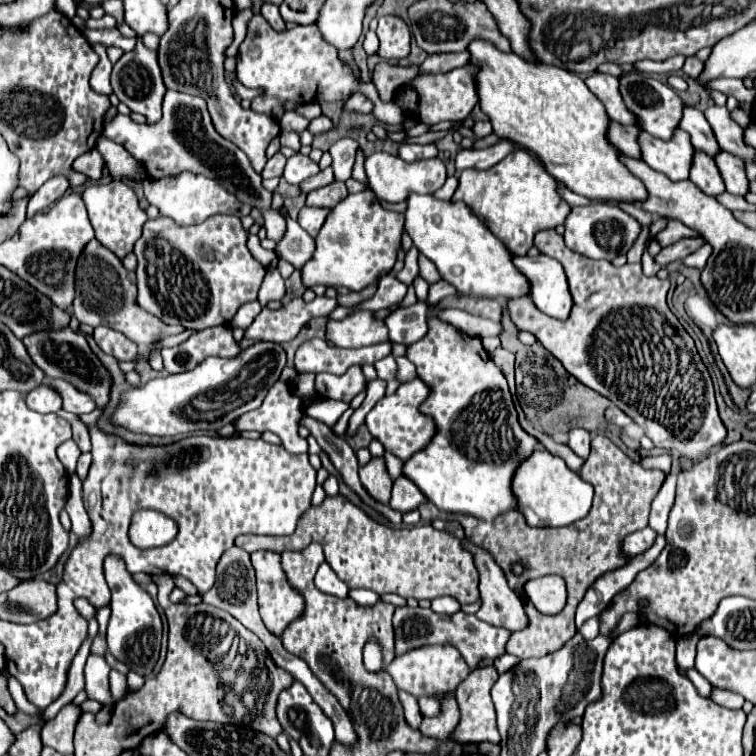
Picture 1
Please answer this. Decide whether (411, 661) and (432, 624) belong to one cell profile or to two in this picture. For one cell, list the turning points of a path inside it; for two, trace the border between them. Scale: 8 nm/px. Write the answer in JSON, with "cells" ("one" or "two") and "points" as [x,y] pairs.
{"cells":"two","points":[[394,656],[404,655],[407,651],[424,646],[453,645],[463,656],[464,662],[472,670]]}

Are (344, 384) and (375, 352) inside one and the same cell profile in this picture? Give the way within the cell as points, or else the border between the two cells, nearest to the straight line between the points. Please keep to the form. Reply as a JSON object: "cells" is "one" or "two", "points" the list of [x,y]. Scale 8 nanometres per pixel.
{"cells":"two","points":[[316,376],[321,373],[339,376],[343,375],[349,367],[361,366],[362,368]]}

